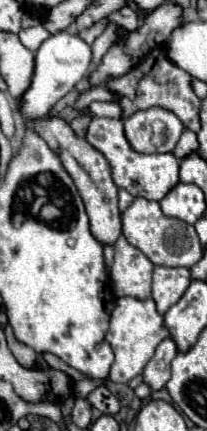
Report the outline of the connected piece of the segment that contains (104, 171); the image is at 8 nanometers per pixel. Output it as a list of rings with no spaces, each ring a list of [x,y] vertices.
[[[47,115],[47,117],[39,117],[39,119],[31,119],[29,127],[33,131],[37,131],[47,145],[51,147],[51,151],[61,159],[63,167],[67,169],[67,173],[73,177],[75,187],[85,203],[87,215],[89,215],[89,223],[91,223],[91,235],[101,243],[101,245],[115,245],[119,235],[121,235],[121,217],[119,217],[119,207],[117,207],[117,185],[113,183],[111,177],[111,165],[105,159],[103,153],[99,153],[91,143],[87,143],[83,137],[77,137],[75,131],[71,129],[71,125],[57,117],[57,115]]]

